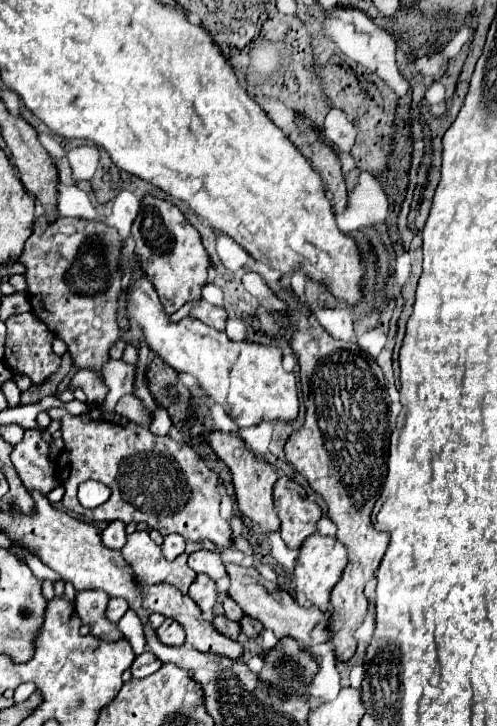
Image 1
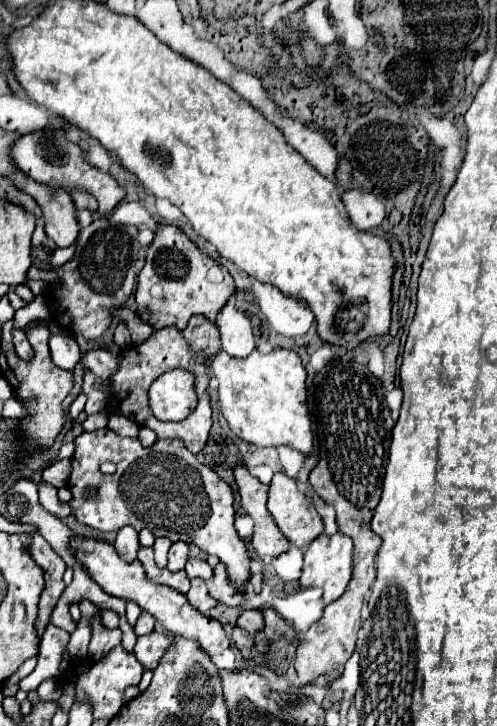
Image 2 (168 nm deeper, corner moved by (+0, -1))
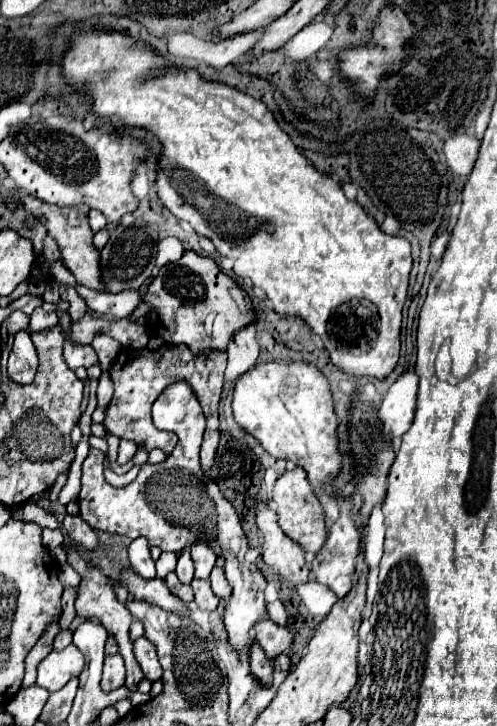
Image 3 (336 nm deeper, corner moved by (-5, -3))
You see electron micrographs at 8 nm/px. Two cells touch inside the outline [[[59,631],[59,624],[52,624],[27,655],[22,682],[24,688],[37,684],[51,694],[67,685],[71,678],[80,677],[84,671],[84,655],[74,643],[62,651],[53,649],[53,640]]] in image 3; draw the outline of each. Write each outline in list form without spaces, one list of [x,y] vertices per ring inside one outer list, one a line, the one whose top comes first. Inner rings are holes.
[[[57,623],[52,624],[45,633],[42,633],[42,637],[37,640],[37,644],[33,646],[33,649],[27,655],[25,664],[25,674],[22,682],[22,686],[27,688],[33,684],[36,684],[36,678],[38,675],[38,666],[41,661],[53,651],[53,640],[58,635],[60,626]]]
[[[71,643],[62,651],[53,650],[38,666],[36,684],[47,689],[49,694],[54,693],[54,691],[59,691],[64,685],[67,685],[71,678],[80,677],[80,674],[84,671],[84,665],[84,655],[79,652],[79,648],[74,643]]]

